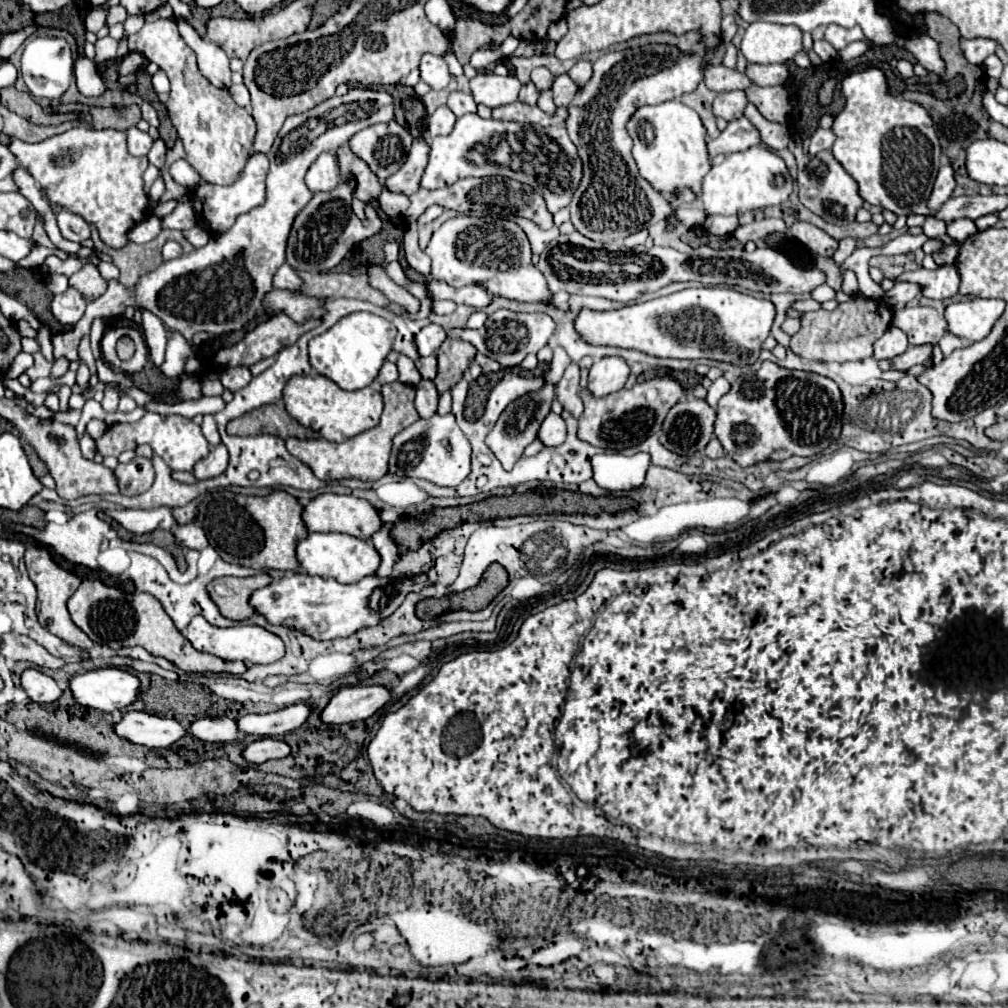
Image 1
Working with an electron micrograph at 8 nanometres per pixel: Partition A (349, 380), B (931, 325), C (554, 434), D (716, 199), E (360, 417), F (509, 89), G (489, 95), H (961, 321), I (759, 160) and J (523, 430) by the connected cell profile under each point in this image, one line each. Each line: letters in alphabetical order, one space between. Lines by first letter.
A
B
C
D I
E
F G
H
J

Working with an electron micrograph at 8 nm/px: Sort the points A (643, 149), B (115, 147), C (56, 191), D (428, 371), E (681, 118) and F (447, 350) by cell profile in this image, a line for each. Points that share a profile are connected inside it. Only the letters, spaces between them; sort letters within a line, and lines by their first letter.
A E
B C
D
F

